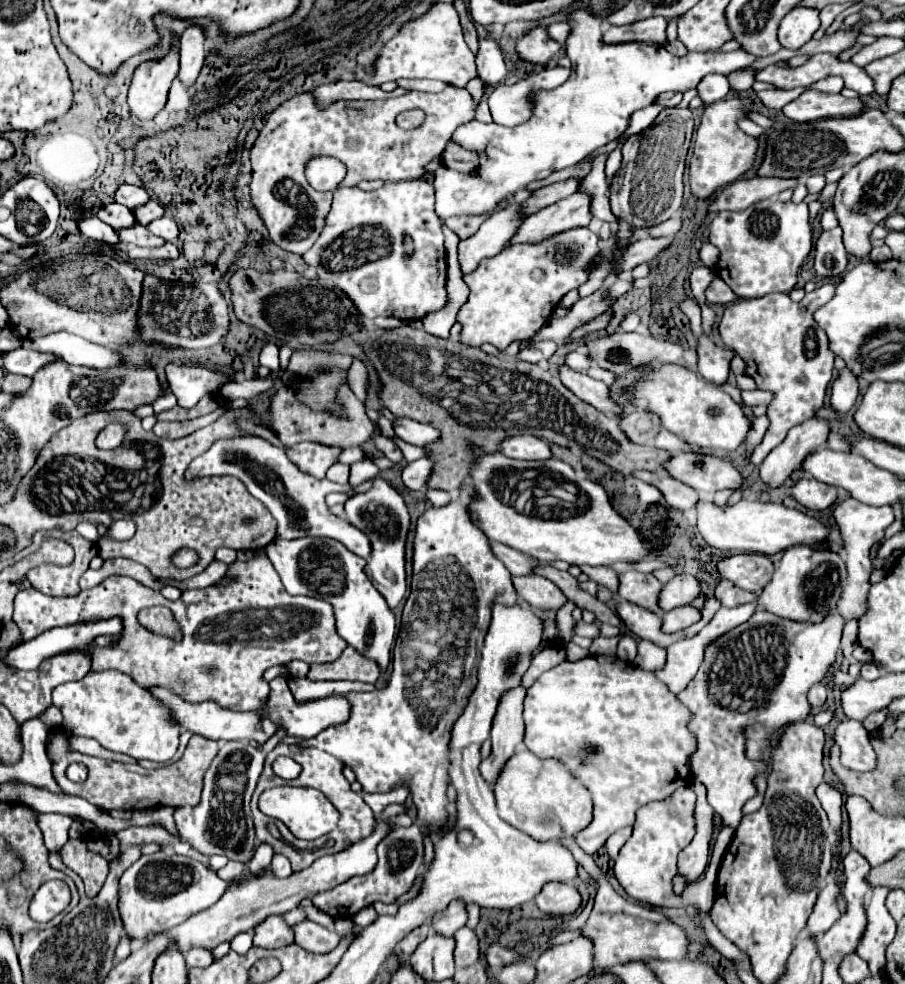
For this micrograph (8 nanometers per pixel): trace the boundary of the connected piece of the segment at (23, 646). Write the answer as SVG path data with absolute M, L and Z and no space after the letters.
M111 618L87 626L51 628L35 640L21 642L13 650L9 650L5 660L7 664L19 670L37 670L43 660L51 658L51 654L65 654L67 650L91 650L95 636L106 634L108 631L117 634L122 628L120 618Z

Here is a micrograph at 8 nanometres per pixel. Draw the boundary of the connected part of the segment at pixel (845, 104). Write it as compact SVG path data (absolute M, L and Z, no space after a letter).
M807 90L797 100L783 106L783 114L795 122L815 122L821 118L855 116L863 110L861 100L849 100L841 94L827 94L821 90Z

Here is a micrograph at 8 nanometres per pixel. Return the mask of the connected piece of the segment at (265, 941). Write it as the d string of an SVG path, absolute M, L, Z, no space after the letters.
M265 918L259 926L253 930L253 946L261 948L281 948L293 942L291 928L283 922L283 918Z

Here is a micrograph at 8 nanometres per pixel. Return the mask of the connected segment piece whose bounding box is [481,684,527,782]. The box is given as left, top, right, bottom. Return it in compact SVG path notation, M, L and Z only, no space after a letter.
M519 684L517 688L507 690L499 700L497 714L493 718L491 742L493 750L487 760L481 762L481 776L487 782L493 782L501 766L515 754L515 748L523 742L523 698L527 688Z

